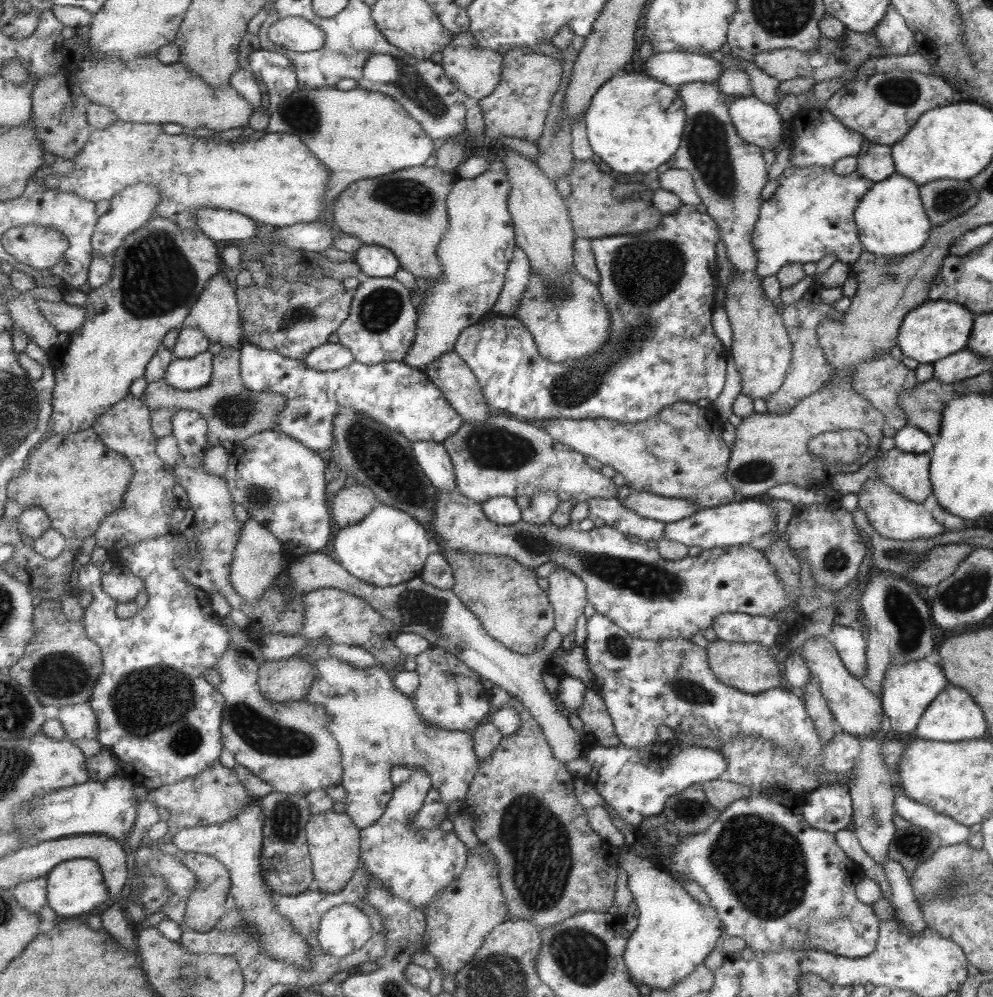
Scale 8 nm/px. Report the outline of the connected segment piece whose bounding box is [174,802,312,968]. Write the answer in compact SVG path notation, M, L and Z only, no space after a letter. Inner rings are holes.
M253 802L235 818L222 824L189 827L174 834L177 848L190 854L211 855L219 859L230 871L232 878L231 898L242 912L248 923L254 926L262 940L262 950L272 958L290 962L295 966L310 966L310 946L287 920L287 917L276 907L277 894L270 893L263 870L263 843L265 840L263 827L265 817L259 802Z

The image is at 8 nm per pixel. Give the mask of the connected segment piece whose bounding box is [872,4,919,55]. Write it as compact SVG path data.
M890 4L886 16L872 32L878 38L886 55L913 54L919 46L917 38L907 29L903 18Z

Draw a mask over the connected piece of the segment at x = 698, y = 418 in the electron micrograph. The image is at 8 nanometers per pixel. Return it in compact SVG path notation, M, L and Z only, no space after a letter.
M678 402L646 421L620 423L602 418L553 418L543 430L576 453L613 467L623 475L624 485L631 492L689 500L697 509L707 509L731 503L736 491L726 481L729 448L719 438L721 422L715 413L711 405L700 408L695 403Z

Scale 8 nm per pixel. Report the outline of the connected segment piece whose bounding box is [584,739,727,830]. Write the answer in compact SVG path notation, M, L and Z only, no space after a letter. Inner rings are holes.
M655 740L645 748L630 748L619 743L613 747L592 748L584 755L592 769L586 776L587 783L601 796L607 806L613 810L635 830L647 817L661 813L666 806L666 800L673 794L689 788L693 784L703 784L707 781L722 779L726 773L727 763L723 755L708 747L687 744L678 746L675 741Z

